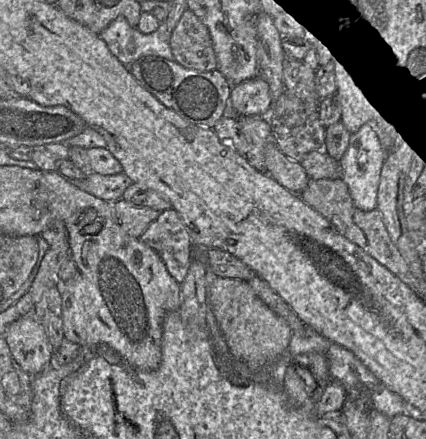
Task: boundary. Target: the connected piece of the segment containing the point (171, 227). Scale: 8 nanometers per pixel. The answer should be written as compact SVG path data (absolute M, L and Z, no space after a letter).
M164 210L139 239L159 255L169 274L181 285L192 261L192 243L178 213Z

